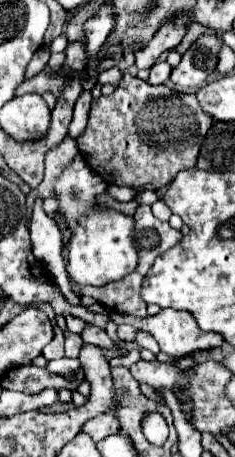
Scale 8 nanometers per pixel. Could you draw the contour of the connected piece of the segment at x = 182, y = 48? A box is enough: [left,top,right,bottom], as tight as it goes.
[175,24,219,54]

